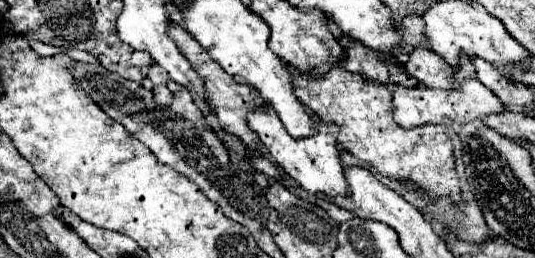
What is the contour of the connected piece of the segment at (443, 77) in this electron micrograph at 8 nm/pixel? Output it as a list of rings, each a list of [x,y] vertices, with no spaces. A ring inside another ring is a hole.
[[[423,46],[415,48],[409,62],[405,64],[405,70],[415,76],[423,86],[427,88],[451,88],[455,70],[443,62],[443,58]]]

